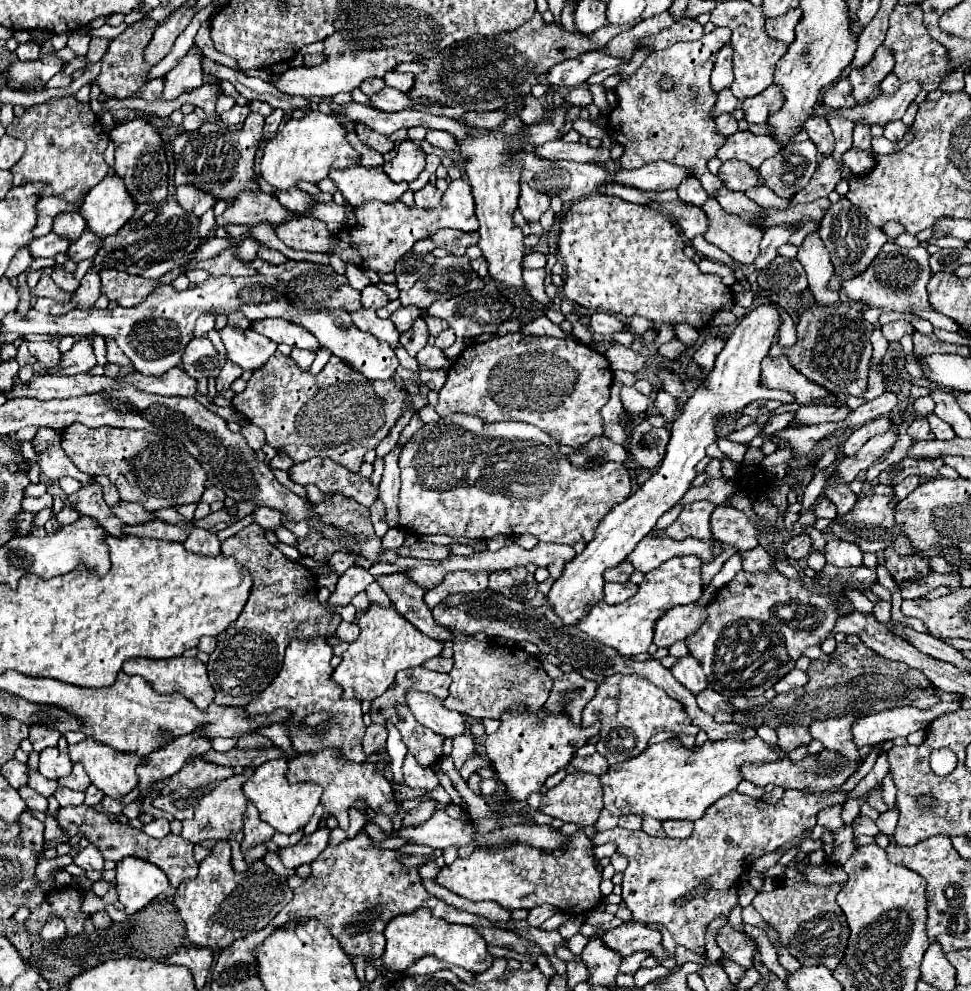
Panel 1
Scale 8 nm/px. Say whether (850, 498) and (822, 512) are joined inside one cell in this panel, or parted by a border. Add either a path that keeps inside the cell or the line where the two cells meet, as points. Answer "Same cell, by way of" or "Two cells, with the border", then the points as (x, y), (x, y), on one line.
Two cells, with the border (823, 496), (829, 498), (829, 500), (833, 502), (833, 504), (836, 506), (838, 517)

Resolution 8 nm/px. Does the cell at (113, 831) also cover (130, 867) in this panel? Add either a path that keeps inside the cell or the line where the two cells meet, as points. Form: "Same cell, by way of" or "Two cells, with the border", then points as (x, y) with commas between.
Two cells, with the border (117, 863), (127, 856), (134, 856), (135, 858), (150, 862), (158, 866), (167, 875), (170, 885)

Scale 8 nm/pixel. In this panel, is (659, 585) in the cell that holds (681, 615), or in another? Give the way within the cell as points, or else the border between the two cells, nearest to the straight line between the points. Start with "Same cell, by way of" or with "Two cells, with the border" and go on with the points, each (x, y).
Two cells, with the border (652, 642), (654, 636), (654, 625), (656, 625), (656, 621), (667, 610), (672, 609), (673, 606), (696, 603)

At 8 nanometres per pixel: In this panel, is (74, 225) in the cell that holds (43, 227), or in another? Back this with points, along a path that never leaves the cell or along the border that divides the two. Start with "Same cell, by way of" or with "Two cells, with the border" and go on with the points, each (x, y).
Two cells, with the border (52, 231), (53, 220), (59, 214), (68, 211), (78, 211)

